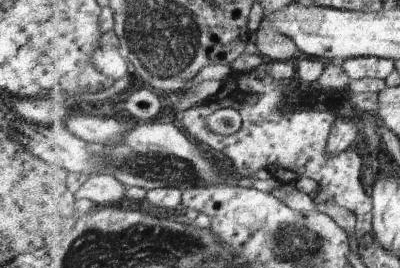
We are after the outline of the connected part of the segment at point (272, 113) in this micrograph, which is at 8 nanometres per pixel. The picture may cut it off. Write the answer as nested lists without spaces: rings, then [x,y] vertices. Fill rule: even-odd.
[[[262,59],[251,71],[233,72],[224,80],[221,89],[210,98],[197,103],[179,115],[179,123],[196,142],[207,144],[210,148],[222,152],[229,158],[240,177],[253,176],[261,168],[269,171],[282,185],[299,178],[312,178],[318,184],[313,195],[316,204],[323,202],[343,206],[355,214],[355,237],[359,246],[372,241],[374,202],[363,188],[361,170],[363,158],[353,145],[342,153],[328,155],[328,138],[336,123],[336,118],[327,111],[295,110],[288,107],[287,90],[291,79],[278,80],[269,76],[267,70],[271,61]],[[235,107],[244,120],[243,126],[232,135],[223,136],[214,133],[208,125],[208,119],[219,109]]]

